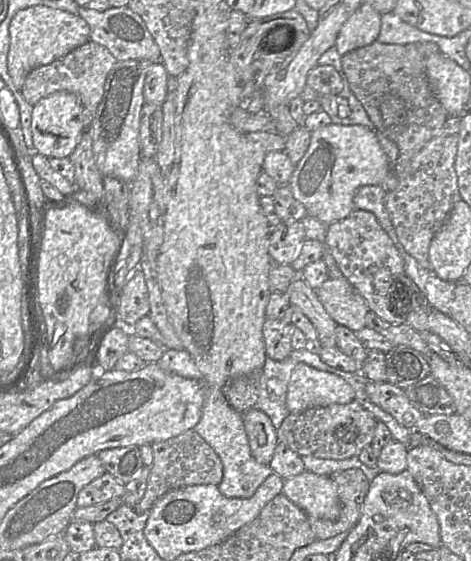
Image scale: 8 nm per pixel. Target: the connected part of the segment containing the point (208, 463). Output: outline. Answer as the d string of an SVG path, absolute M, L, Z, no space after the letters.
M193 429L176 437L152 444L154 460L143 498L133 507L143 514L166 493L192 485L217 485L223 478L223 464L213 448Z

